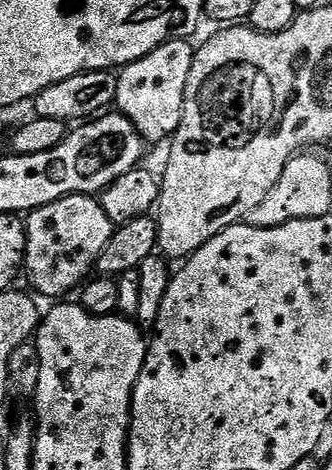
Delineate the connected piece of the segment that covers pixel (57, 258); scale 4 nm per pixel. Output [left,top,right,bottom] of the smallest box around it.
[24,193,116,299]

